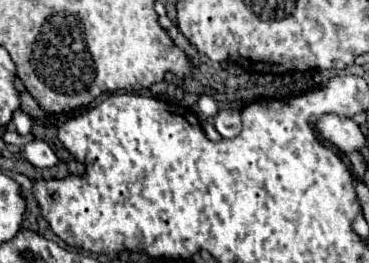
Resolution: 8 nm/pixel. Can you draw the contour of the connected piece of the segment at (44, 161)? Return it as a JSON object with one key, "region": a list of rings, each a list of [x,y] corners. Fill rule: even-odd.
{"region":[[[31,140],[31,142],[27,142],[25,144],[25,158],[33,166],[37,166],[37,168],[51,168],[51,166],[55,166],[59,162],[55,152],[43,140]]]}

